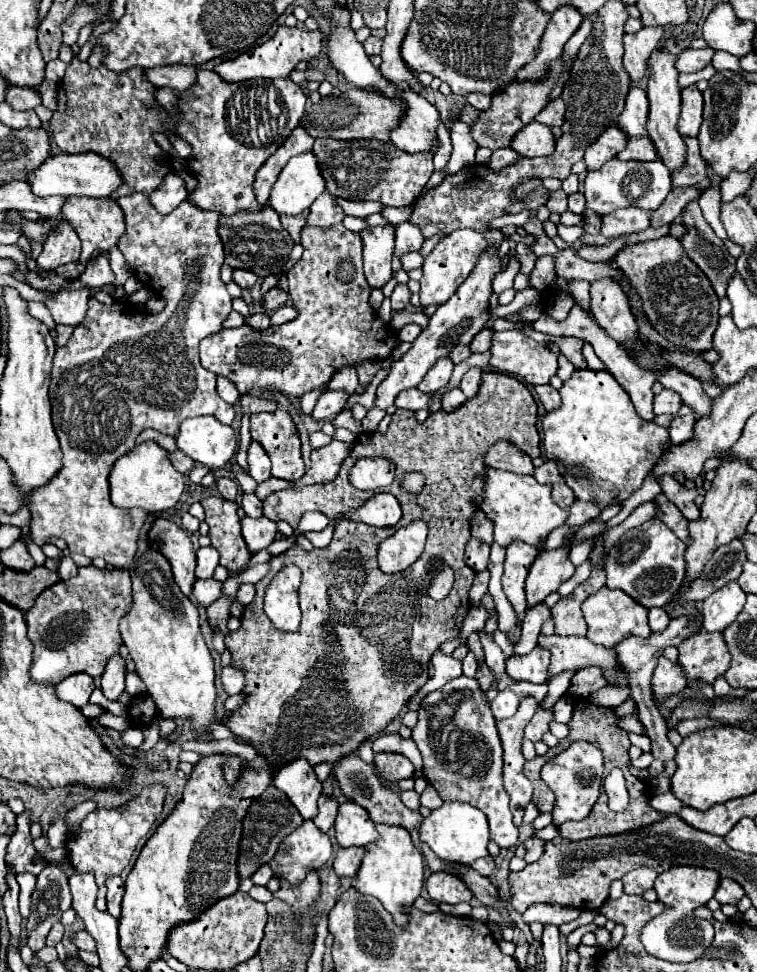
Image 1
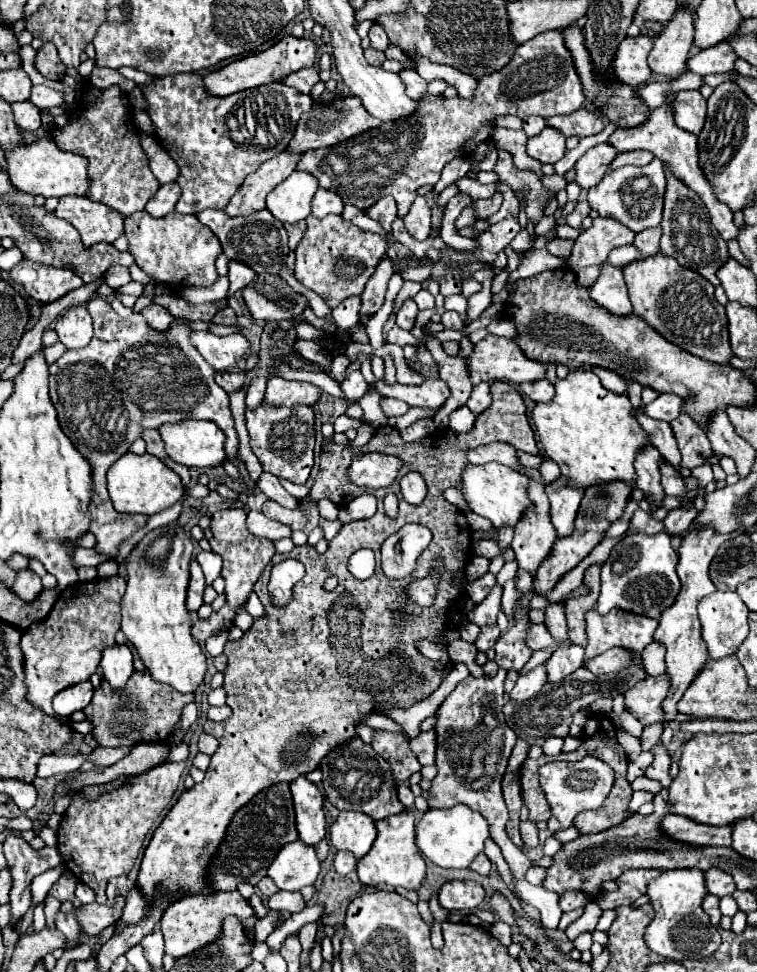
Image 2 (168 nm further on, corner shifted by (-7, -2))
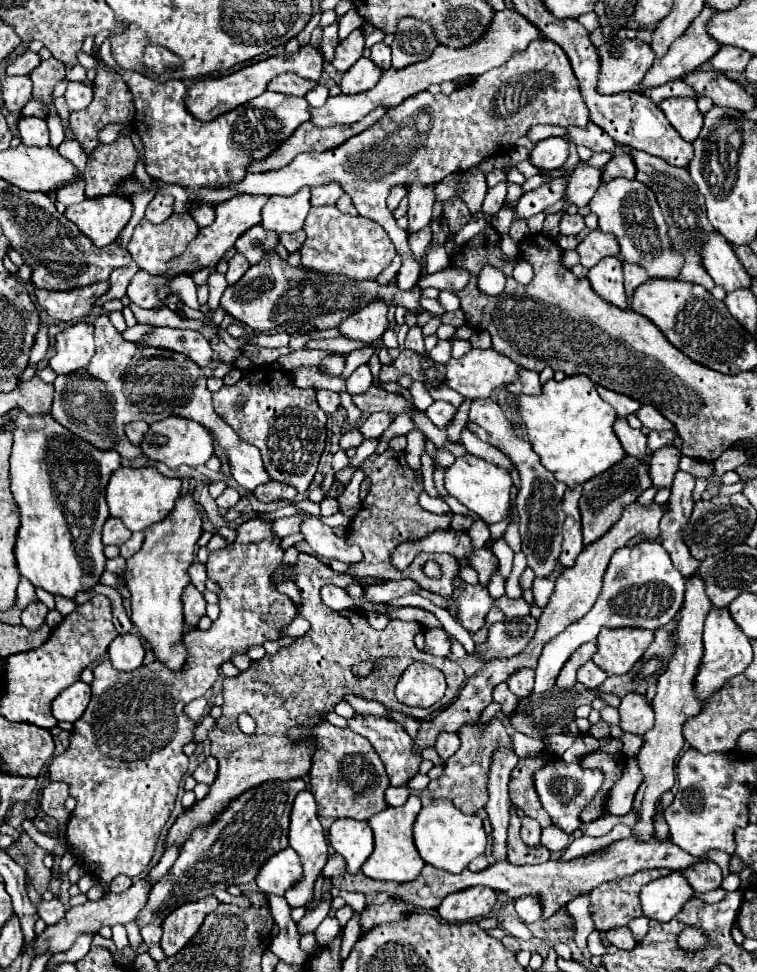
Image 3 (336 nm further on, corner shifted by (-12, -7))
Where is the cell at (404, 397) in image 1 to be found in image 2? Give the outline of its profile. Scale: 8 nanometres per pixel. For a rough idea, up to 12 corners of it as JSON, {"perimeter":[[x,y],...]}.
{"perimeter":[[380,399],[382,413],[386,417],[404,415],[408,403],[398,399]]}

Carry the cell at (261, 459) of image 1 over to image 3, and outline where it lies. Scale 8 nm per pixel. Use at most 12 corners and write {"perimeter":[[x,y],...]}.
{"perimeter":[[305,510],[301,534],[319,558],[361,562],[361,550]]}

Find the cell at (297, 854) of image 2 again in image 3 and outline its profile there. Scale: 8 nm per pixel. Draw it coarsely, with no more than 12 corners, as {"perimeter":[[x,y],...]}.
{"perimeter":[[293,848],[271,856],[257,874],[265,894],[285,894],[303,880]]}

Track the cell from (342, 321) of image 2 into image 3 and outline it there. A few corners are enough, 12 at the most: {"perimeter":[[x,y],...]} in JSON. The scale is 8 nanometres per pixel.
{"perimeter":[[397,251],[389,268],[376,278],[382,286],[391,283],[398,273],[401,257]]}

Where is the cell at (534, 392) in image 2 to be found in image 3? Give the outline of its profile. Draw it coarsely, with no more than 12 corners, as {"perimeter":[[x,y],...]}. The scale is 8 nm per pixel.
{"perimeter":[[521,370],[517,382],[507,384],[507,390],[519,394],[539,394],[537,372]]}

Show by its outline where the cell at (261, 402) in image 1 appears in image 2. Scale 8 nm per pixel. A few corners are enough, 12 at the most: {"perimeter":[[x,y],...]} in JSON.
{"perimeter":[[270,377],[264,401],[314,405],[322,391],[312,383]]}

